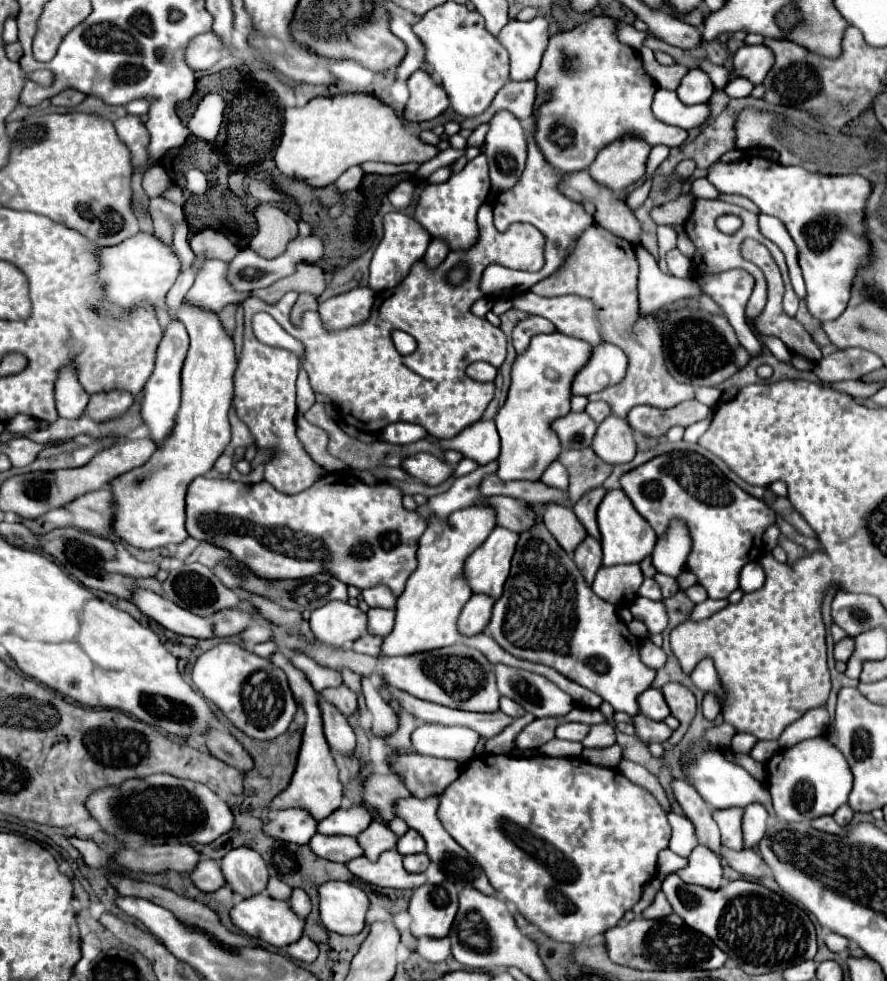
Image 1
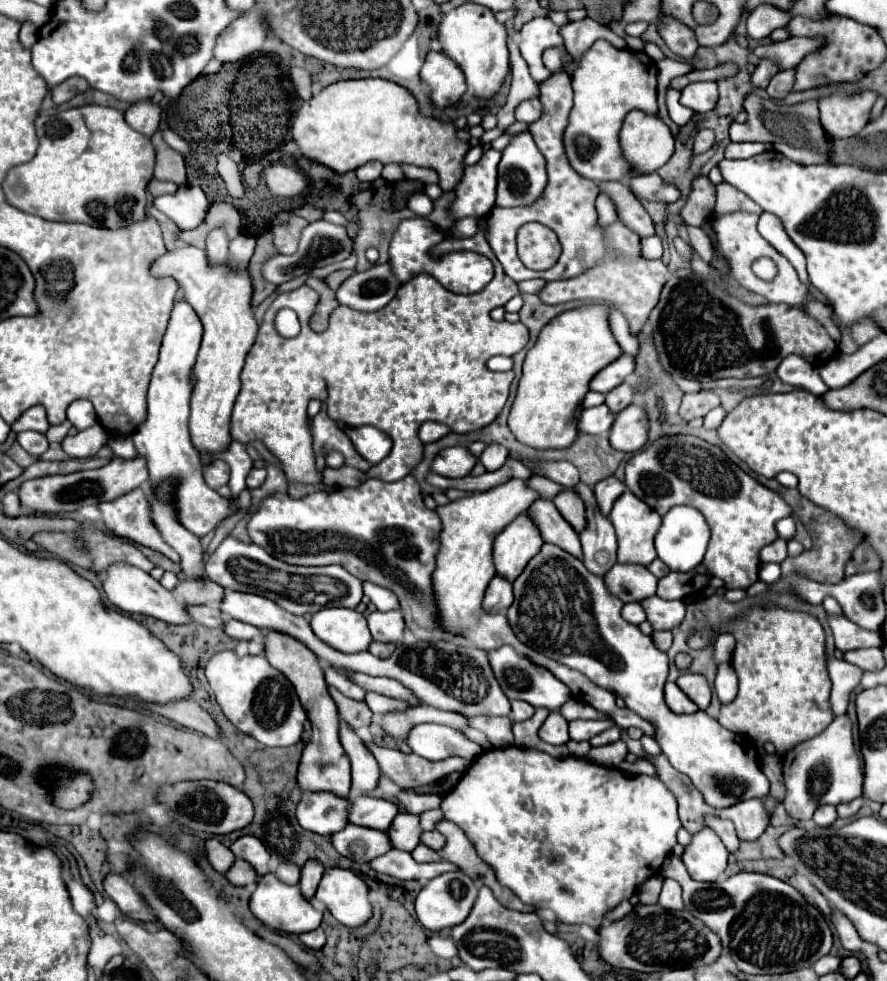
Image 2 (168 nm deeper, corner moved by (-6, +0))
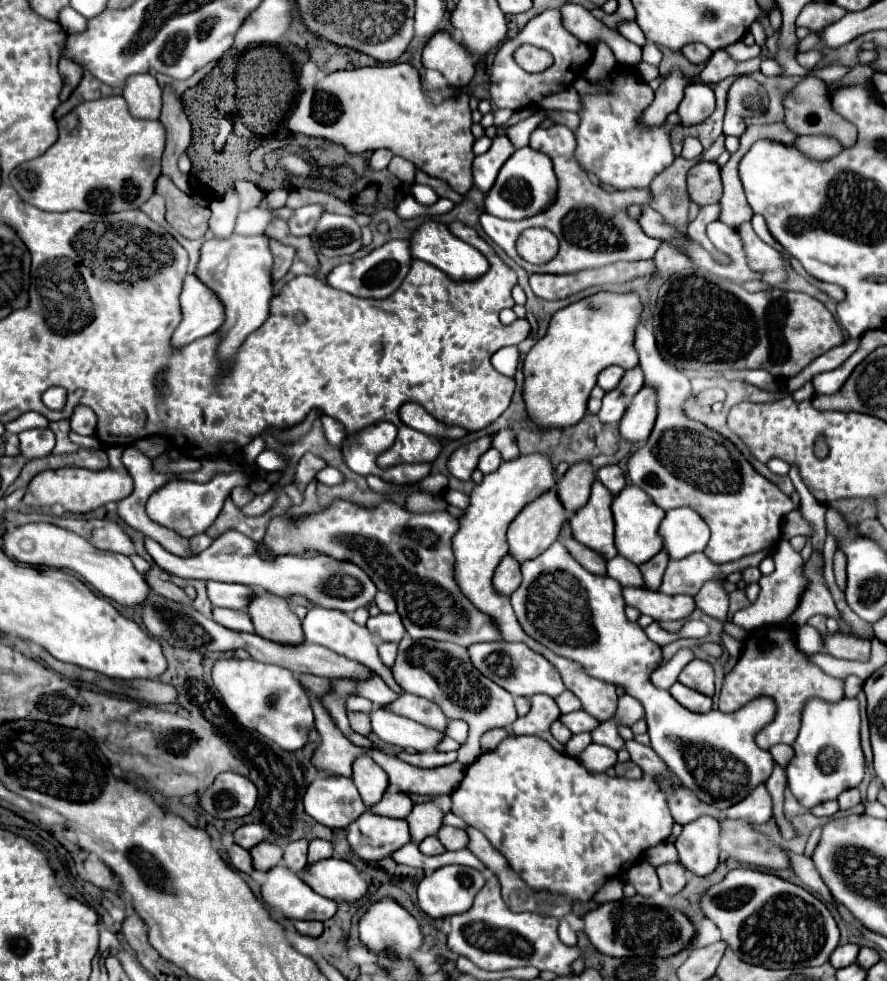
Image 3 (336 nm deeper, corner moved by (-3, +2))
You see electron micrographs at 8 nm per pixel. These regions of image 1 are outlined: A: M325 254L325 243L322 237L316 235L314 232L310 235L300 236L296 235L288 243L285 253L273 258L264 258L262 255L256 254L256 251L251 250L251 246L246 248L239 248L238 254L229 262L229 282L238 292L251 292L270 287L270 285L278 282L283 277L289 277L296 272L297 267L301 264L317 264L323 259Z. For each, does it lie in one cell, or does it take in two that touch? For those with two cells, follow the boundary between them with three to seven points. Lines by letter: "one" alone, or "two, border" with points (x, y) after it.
A: one

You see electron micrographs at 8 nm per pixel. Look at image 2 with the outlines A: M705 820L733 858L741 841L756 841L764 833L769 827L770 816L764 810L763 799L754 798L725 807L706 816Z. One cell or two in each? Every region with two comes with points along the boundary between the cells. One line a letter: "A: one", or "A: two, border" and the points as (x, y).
A: two, border (717, 812), (722, 818), (729, 820), (733, 824), (736, 836), (740, 841)

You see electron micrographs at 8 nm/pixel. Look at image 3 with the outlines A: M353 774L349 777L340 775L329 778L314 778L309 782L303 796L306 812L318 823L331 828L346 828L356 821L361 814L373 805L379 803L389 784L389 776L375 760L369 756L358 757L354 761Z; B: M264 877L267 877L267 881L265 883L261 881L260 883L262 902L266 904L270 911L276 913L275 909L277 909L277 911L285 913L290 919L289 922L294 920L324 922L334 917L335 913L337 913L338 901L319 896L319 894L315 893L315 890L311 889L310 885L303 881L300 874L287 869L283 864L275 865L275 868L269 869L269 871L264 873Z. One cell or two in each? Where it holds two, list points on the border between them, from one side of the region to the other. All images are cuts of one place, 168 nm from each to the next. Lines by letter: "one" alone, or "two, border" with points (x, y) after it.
A: two, border (352, 776), (360, 799), (368, 807)
B: one

